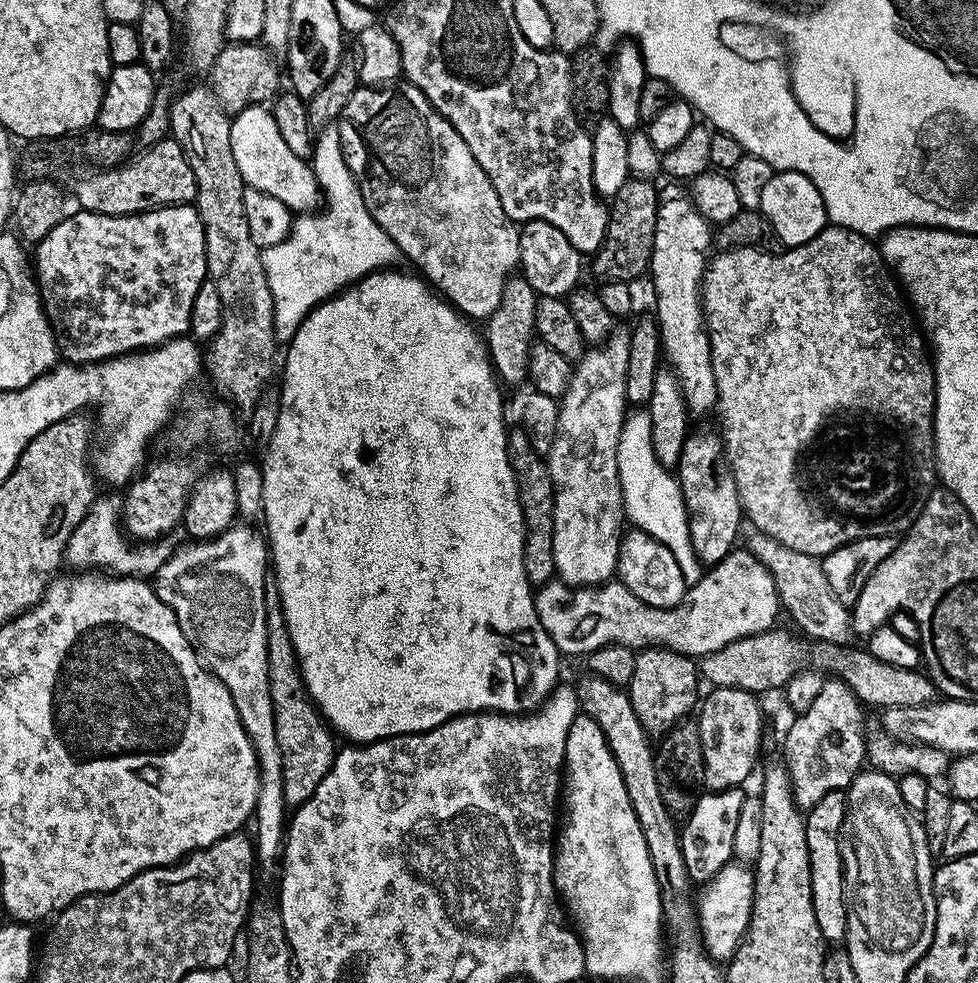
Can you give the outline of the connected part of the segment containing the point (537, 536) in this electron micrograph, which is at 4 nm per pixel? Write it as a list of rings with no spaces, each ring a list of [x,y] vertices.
[[[522,426],[511,427],[508,431],[508,453],[512,459],[512,469],[516,475],[516,485],[520,491],[520,505],[524,515],[524,553],[522,566],[526,570],[526,578],[533,586],[543,586],[551,582],[556,576],[554,566],[554,528],[552,515],[554,514],[554,486],[550,478],[547,459],[529,442],[529,436]]]

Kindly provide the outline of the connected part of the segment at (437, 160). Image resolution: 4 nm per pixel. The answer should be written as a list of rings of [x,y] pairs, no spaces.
[[[407,82],[397,83],[395,87],[357,87],[356,93],[352,95],[350,102],[346,102],[346,106],[342,110],[338,127],[346,166],[356,179],[358,190],[366,202],[366,210],[370,210],[374,222],[378,222],[378,226],[382,226],[382,230],[386,230],[386,234],[390,234],[390,238],[394,238],[394,242],[400,248],[401,257],[405,261],[408,259],[413,264],[411,267],[427,280],[429,285],[461,316],[472,322],[486,321],[498,310],[503,288],[506,286],[509,276],[519,269],[520,228],[517,221],[511,220],[506,214],[506,210],[502,210],[502,202],[498,202],[498,190],[494,190],[494,182],[490,182],[490,178],[486,178],[486,170],[482,170],[482,166],[478,166],[478,158],[474,158],[474,154],[470,154],[470,146],[466,146],[466,142],[462,142],[462,134],[458,134],[458,130],[454,130],[454,126],[450,126],[450,122],[446,118],[442,118],[442,114],[438,114],[438,110],[432,107],[432,104],[422,94],[422,90],[418,90],[413,84]]]

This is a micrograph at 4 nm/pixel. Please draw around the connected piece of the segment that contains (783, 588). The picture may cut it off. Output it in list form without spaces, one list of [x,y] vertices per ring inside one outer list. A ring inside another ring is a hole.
[[[755,530],[749,531],[747,551],[764,563],[771,572],[776,583],[776,595],[780,598],[781,609],[789,612],[797,626],[812,636],[813,641],[826,644],[847,643],[848,636],[853,635],[852,617],[849,605],[838,602],[830,590],[830,582],[826,582],[824,565],[810,554],[798,554],[798,550],[790,550],[786,546],[774,542],[766,534]]]

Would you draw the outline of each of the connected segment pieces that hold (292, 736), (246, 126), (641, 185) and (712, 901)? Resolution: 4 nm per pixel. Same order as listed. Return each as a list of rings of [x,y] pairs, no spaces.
[[[275,575],[264,580],[264,605],[266,606],[266,662],[270,682],[270,702],[274,706],[274,734],[278,738],[281,754],[282,778],[284,779],[284,802],[288,806],[305,804],[318,790],[318,782],[326,778],[338,751],[333,733],[322,723],[315,704],[304,691],[300,678],[296,651],[290,642],[284,611],[280,609],[280,595]]]
[[[252,104],[235,113],[231,121],[230,146],[234,146],[234,162],[238,162],[245,185],[262,190],[262,194],[270,194],[270,198],[278,198],[278,202],[292,209],[293,213],[311,213],[322,200],[320,183],[312,172],[311,163],[286,146],[282,134],[278,134],[278,122],[274,122],[271,111]]]
[[[630,178],[618,190],[618,194],[610,198],[608,208],[608,234],[604,237],[604,247],[595,253],[596,268],[602,275],[608,276],[612,282],[628,282],[631,276],[640,276],[649,271],[652,263],[652,247],[654,246],[654,230],[656,229],[656,219],[658,218],[658,206],[660,205],[660,194],[657,185],[648,178]]]
[[[729,862],[699,889],[701,892],[700,904],[698,900],[698,927],[708,955],[717,962],[732,959],[748,928],[748,915],[752,912],[753,879],[753,873],[749,869],[747,872],[739,863]]]

